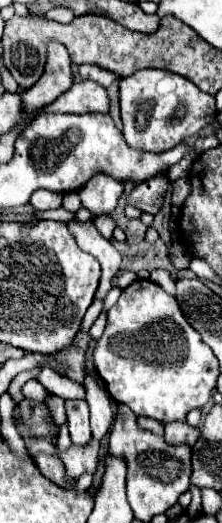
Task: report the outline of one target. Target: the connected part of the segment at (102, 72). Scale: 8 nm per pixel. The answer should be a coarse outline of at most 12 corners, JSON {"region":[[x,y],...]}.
{"region":[[80,65],[78,75],[102,87],[120,79],[118,73],[98,65]]}

